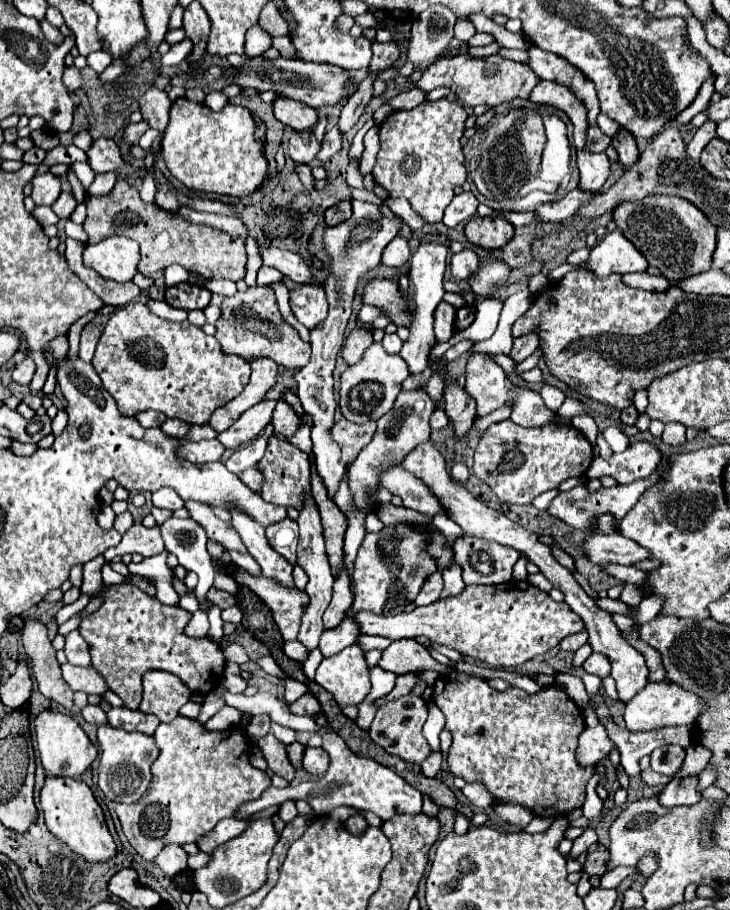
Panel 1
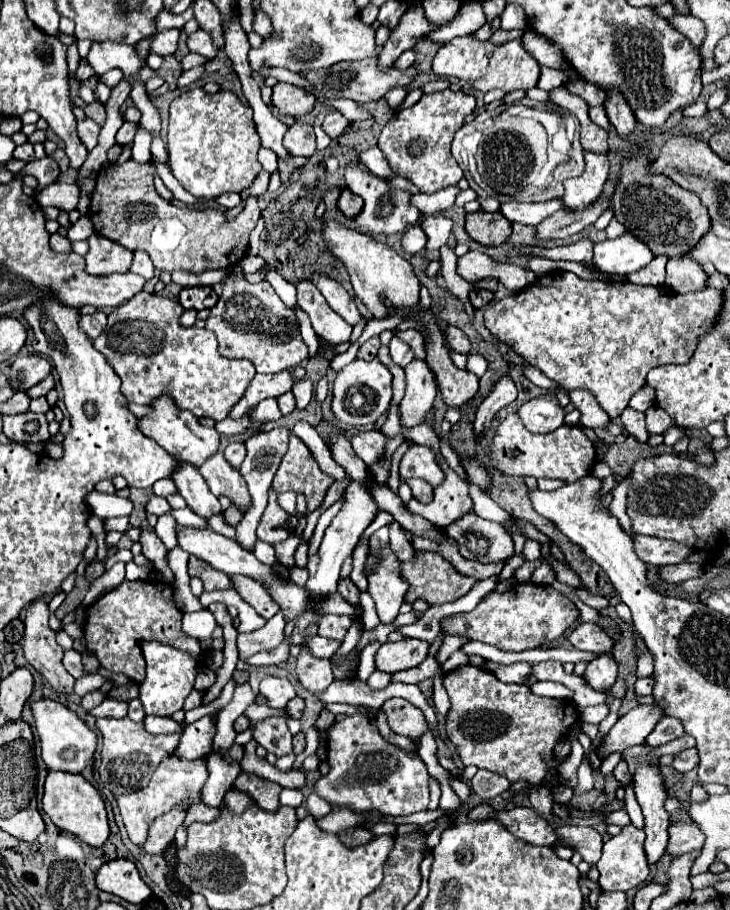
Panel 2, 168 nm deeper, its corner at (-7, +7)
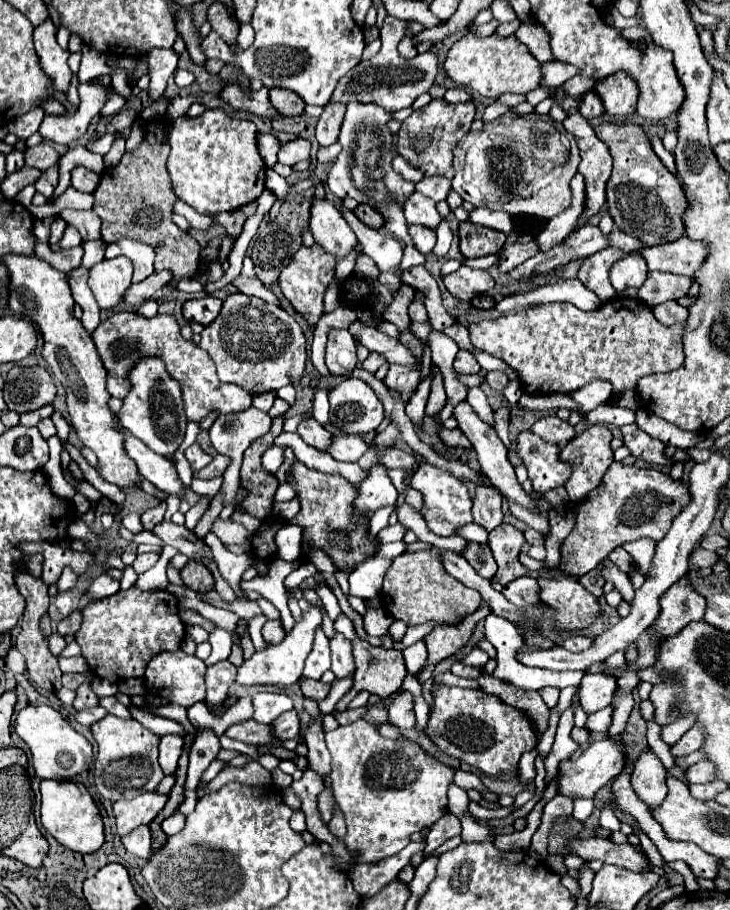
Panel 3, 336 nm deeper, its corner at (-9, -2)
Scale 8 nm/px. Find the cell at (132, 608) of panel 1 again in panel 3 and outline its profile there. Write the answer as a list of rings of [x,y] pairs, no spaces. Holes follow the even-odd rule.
[[[132,587],[110,597],[88,603],[82,611],[82,625],[76,643],[82,647],[90,671],[114,683],[120,679],[142,677],[148,661],[162,651],[176,651],[184,641],[184,623],[178,615],[178,599],[168,591],[140,591]],[[124,675],[124,677],[112,677]]]

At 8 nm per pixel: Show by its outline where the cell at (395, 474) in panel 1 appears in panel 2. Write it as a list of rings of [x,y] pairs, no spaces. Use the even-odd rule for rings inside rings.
[[[366,432],[366,434],[360,434],[358,438],[354,438],[352,448],[368,466],[372,466],[384,456],[386,442],[388,442],[388,438],[382,432]]]

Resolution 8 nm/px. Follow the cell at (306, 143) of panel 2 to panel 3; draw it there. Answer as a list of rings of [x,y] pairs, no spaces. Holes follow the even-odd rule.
[[[294,139],[286,145],[282,145],[278,151],[278,161],[282,165],[290,165],[290,167],[308,157],[310,157],[310,143],[306,139]]]

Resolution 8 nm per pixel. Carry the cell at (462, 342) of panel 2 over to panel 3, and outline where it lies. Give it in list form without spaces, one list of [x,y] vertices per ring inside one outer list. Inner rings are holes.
[[[458,351],[456,359],[454,359],[454,369],[456,369],[456,373],[464,373],[464,375],[480,373],[480,365],[476,363],[474,355],[468,351]]]

